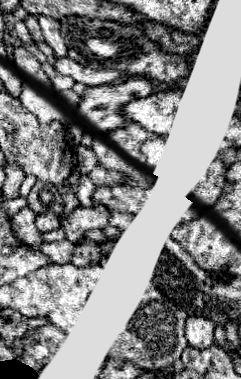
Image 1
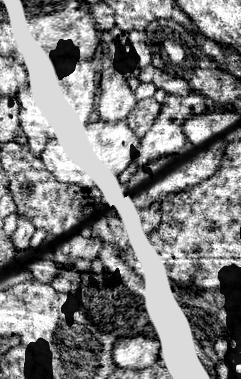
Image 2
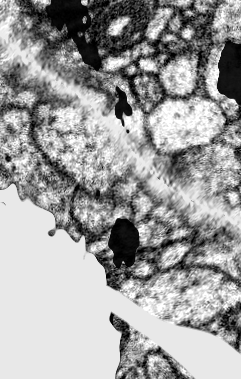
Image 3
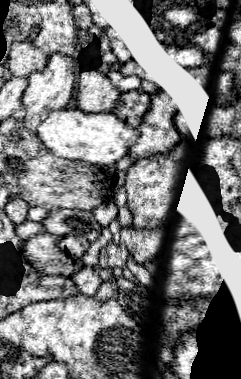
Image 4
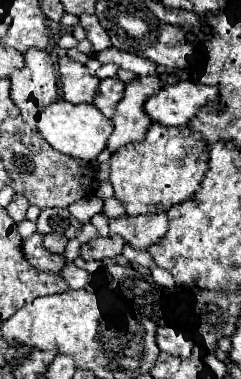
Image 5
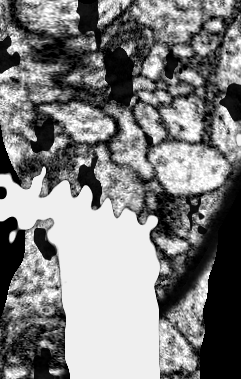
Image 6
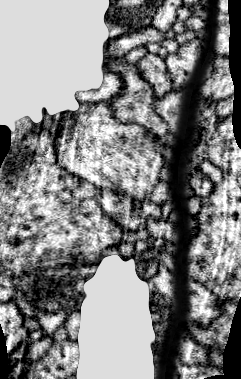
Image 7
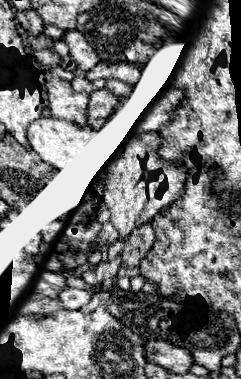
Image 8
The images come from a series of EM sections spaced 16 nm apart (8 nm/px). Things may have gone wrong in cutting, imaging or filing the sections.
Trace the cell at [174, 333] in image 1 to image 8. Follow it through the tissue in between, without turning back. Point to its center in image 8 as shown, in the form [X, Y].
[106, 360]

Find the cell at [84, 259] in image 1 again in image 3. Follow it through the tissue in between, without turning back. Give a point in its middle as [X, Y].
[137, 268]

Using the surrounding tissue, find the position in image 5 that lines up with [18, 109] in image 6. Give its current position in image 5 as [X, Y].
[232, 92]

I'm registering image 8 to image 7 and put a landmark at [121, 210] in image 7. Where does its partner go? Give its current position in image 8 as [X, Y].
[139, 243]

